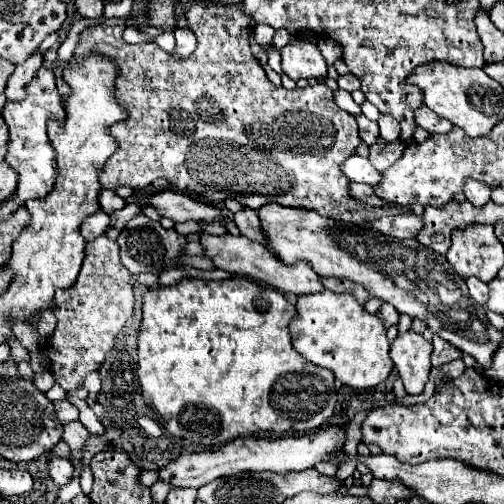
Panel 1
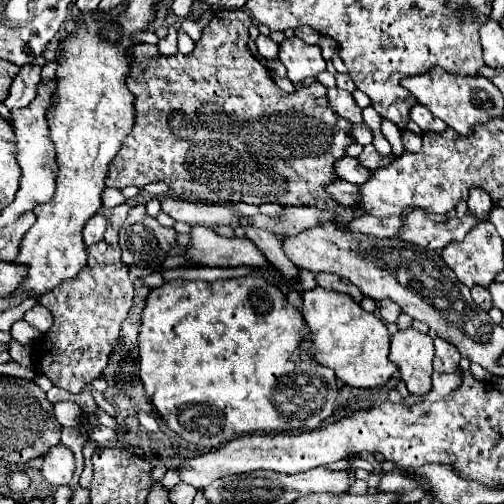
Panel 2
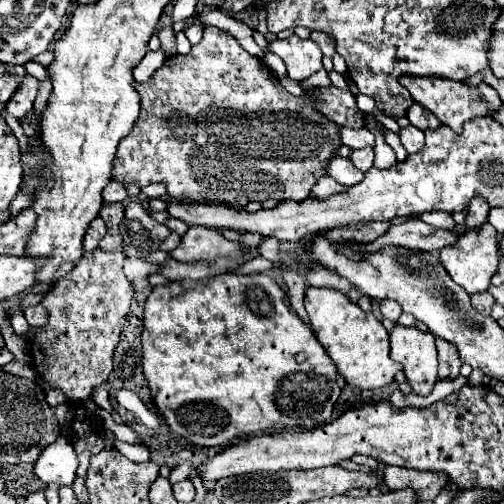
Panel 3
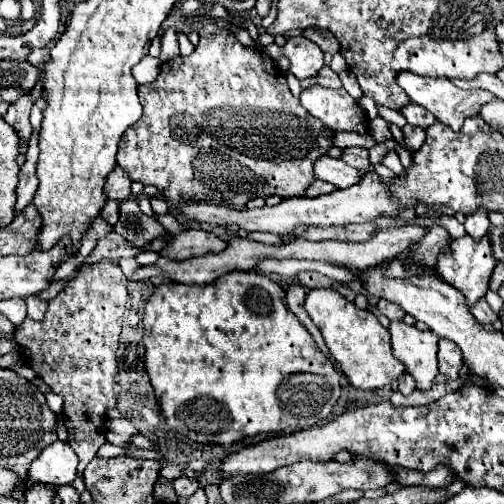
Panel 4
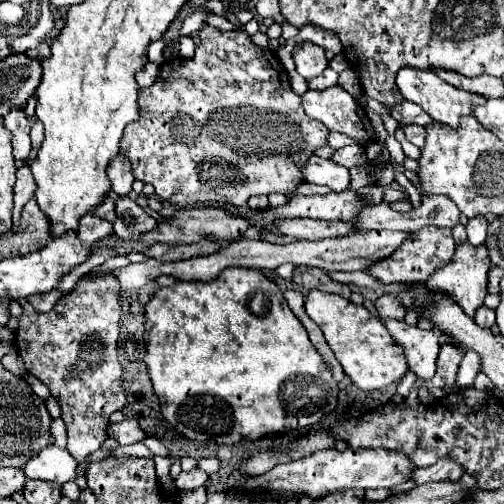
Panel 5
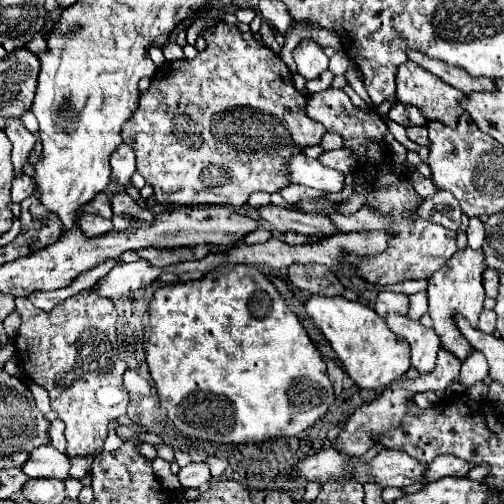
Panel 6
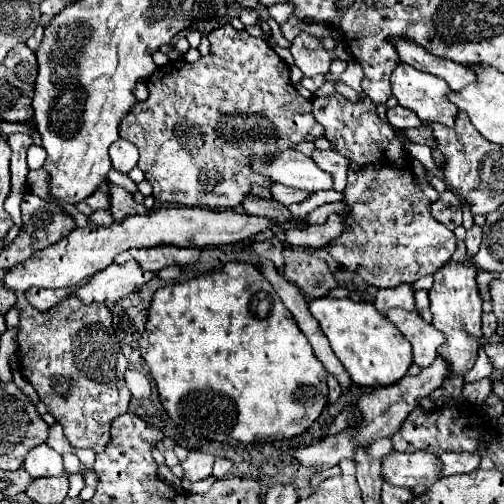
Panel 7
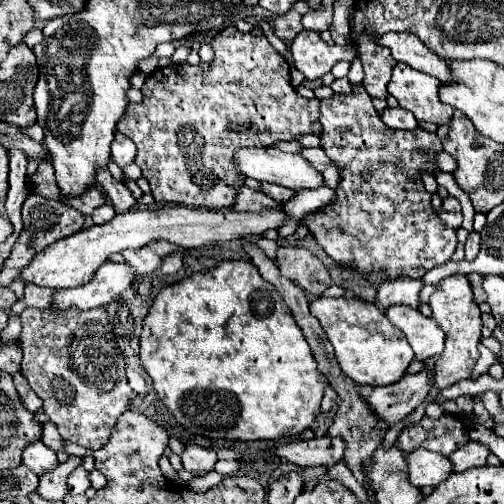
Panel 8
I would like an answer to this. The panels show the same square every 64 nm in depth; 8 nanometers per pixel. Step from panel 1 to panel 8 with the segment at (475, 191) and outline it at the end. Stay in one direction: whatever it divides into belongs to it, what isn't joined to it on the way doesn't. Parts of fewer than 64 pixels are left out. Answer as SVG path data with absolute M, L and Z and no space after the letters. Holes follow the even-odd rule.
M470 232L468 240L466 240L466 260L474 260L480 248L480 234L478 232Z

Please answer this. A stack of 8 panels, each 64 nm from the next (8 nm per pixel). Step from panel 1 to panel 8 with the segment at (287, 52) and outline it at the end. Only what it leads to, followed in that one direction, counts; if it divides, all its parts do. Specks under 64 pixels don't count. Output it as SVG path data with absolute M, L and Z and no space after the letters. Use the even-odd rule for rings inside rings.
M304 30L300 32L290 46L294 56L294 66L310 80L322 78L330 72L330 68L340 60L354 60L356 50L352 44L348 46L328 46L318 32Z

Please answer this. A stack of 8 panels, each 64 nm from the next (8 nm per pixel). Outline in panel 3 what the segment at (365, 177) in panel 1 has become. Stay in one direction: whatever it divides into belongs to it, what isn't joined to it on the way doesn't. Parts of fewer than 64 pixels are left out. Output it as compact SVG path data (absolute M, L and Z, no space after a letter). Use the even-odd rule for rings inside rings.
M336 156L330 166L328 166L328 176L332 176L336 182L346 184L346 186L354 186L358 182L364 180L364 172L360 172L350 158L342 158Z

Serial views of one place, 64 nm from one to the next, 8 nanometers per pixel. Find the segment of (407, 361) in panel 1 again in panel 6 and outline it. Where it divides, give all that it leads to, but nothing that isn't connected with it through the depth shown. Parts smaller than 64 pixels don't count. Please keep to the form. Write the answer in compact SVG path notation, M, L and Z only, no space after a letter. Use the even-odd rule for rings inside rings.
M386 316L388 328L402 336L410 344L410 364L420 374L430 374L436 364L436 354L440 350L440 338L432 328L424 328L420 322L408 316Z

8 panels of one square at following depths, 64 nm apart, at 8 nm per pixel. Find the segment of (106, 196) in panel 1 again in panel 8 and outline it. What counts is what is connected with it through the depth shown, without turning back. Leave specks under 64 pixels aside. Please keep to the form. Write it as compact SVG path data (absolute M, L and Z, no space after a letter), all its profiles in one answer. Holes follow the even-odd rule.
M116 132L116 140L112 142L112 162L116 162L120 168L132 164L136 158L136 146L132 140L128 140L124 134Z

